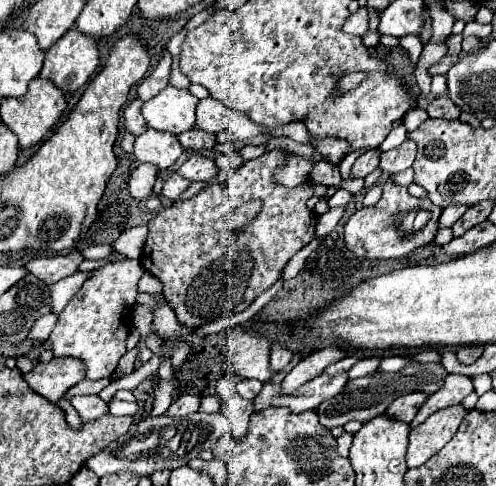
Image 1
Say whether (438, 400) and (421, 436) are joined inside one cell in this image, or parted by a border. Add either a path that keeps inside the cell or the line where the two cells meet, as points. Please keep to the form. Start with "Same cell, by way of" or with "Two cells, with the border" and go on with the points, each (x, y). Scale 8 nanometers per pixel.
Two cells, with the border (410, 429), (416, 428), (419, 424), (425, 422), (427, 418), (430, 418), (431, 414), (435, 414), (439, 410), (460, 405)

